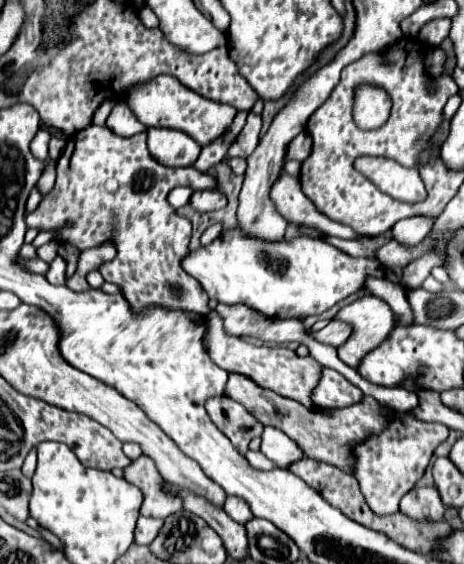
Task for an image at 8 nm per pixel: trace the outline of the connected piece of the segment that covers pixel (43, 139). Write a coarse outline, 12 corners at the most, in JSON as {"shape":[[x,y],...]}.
{"shape":[[39,130],[31,142],[31,152],[39,160],[47,158],[49,134]]}

